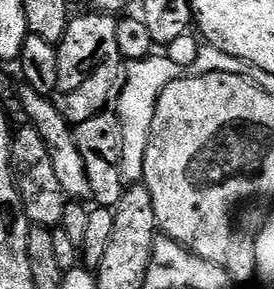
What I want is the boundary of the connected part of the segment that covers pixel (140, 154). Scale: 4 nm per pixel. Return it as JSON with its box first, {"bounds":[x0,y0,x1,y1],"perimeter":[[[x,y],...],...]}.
{"bounds":[114,54,186,182],"perimeter":[[[153,54],[144,60],[133,60],[127,65],[119,85],[120,97],[115,97],[114,111],[122,126],[122,162],[120,169],[125,181],[140,182],[144,178],[144,163],[146,162],[146,142],[148,130],[154,116],[156,103],[160,92],[170,86],[170,82],[181,80],[186,70],[172,62],[166,54]]]}

